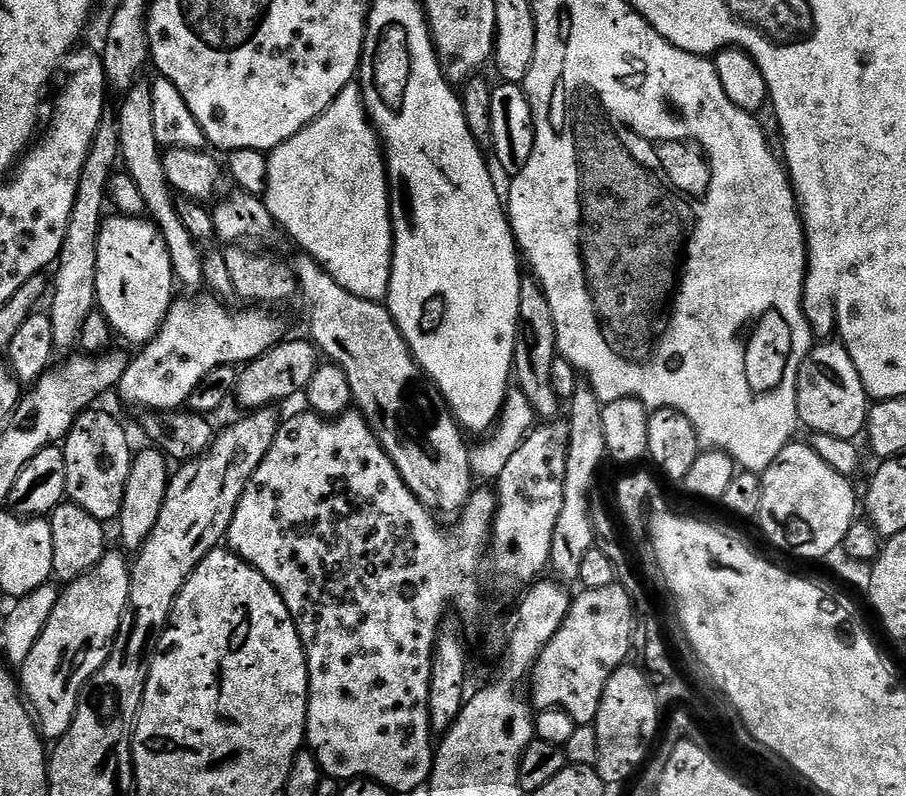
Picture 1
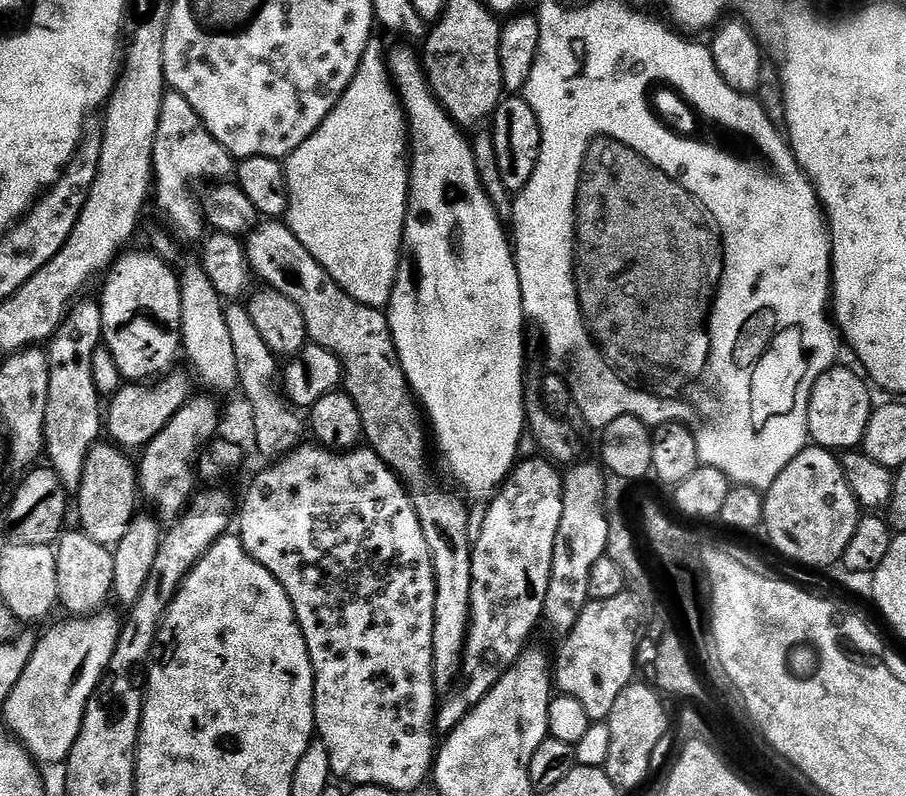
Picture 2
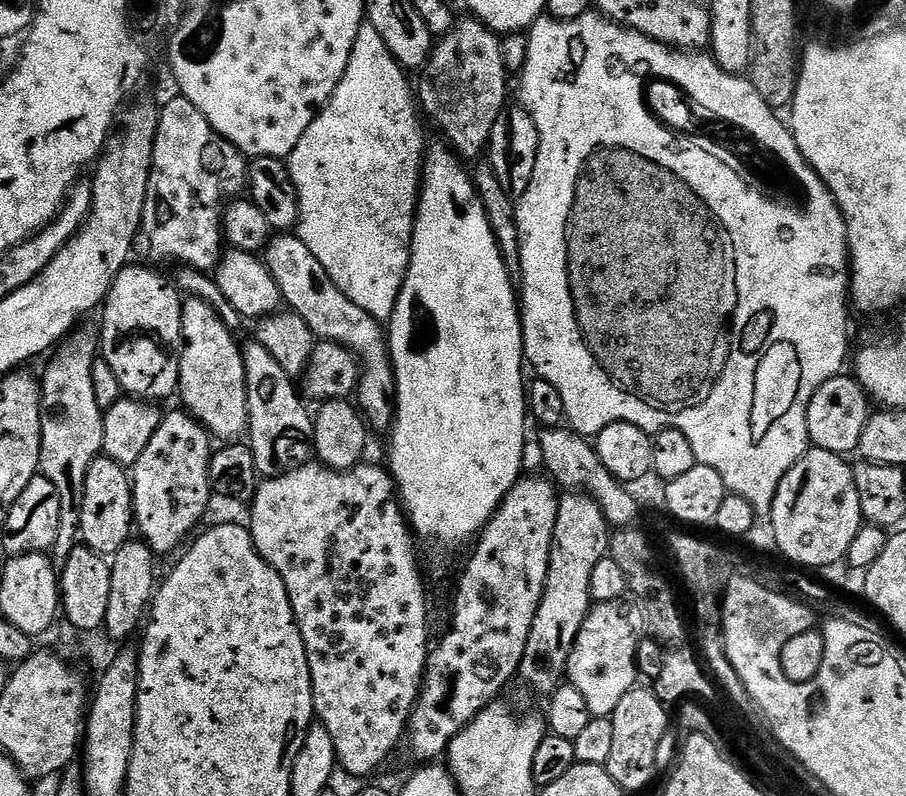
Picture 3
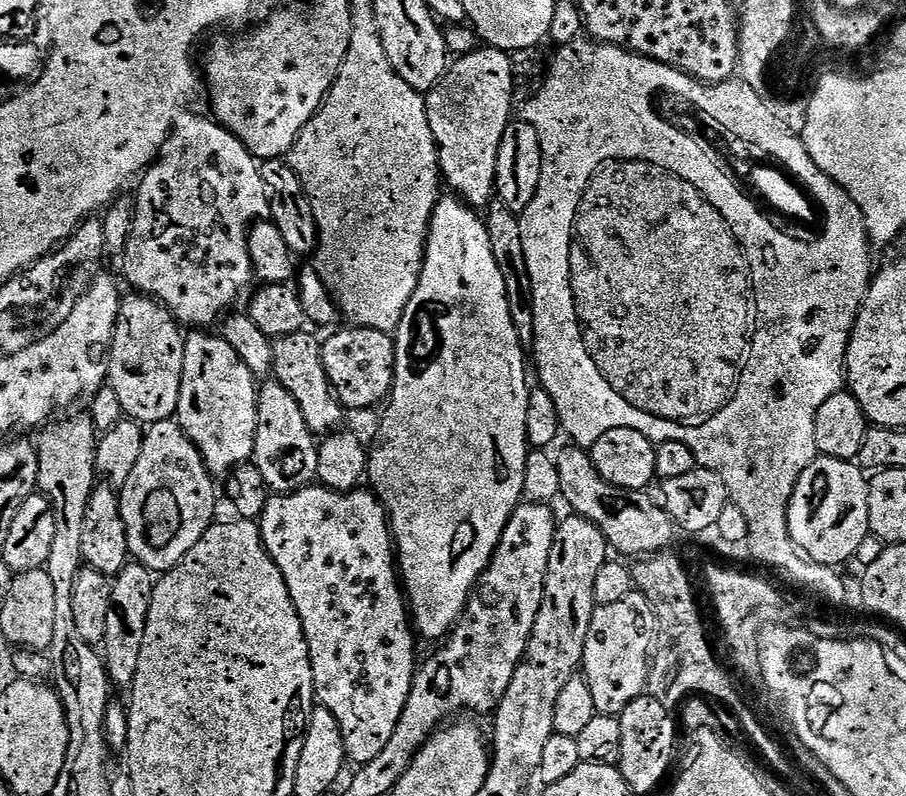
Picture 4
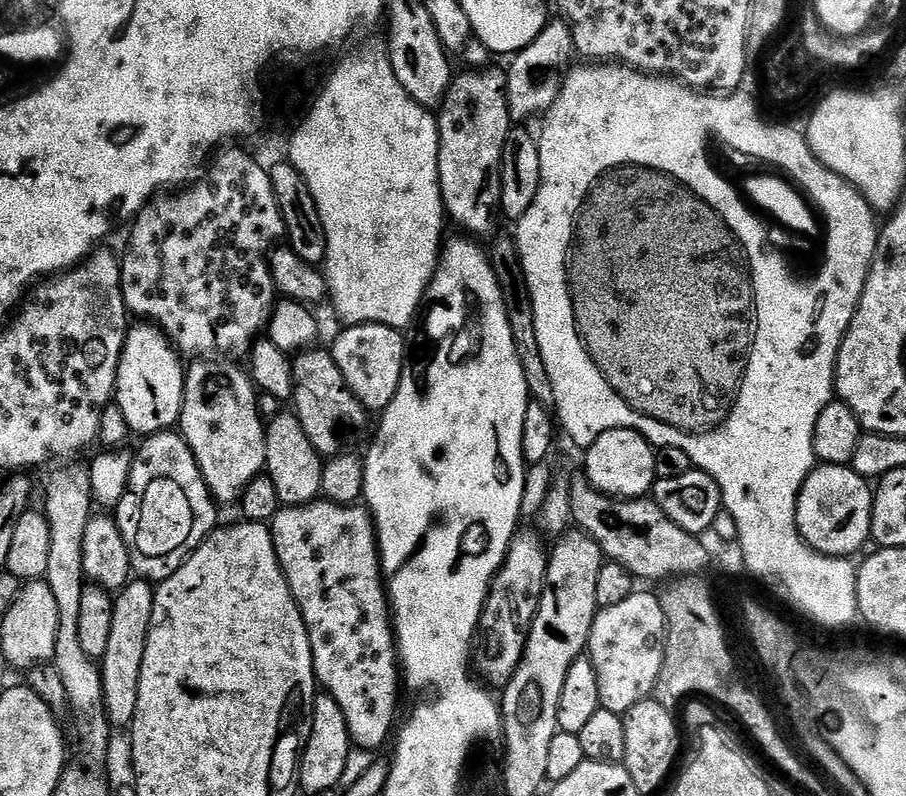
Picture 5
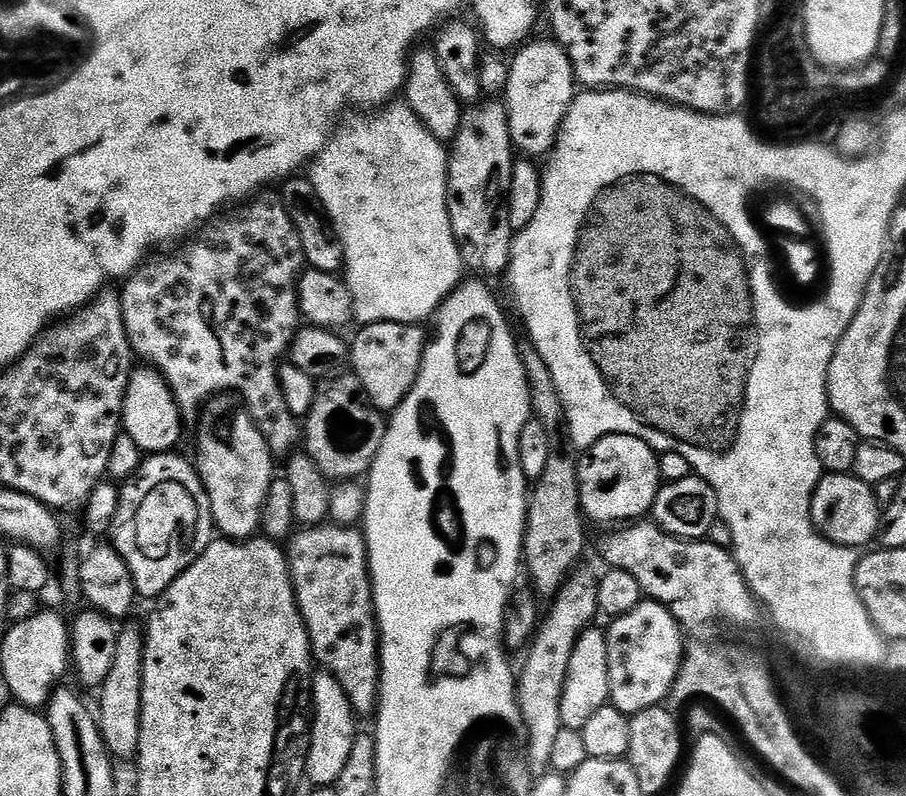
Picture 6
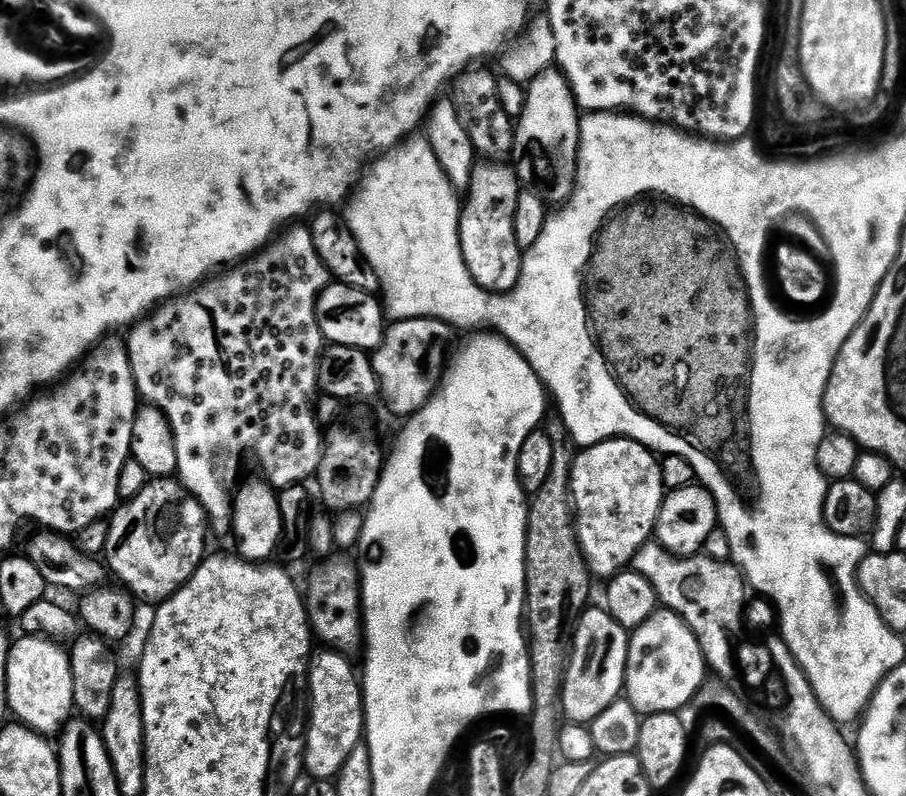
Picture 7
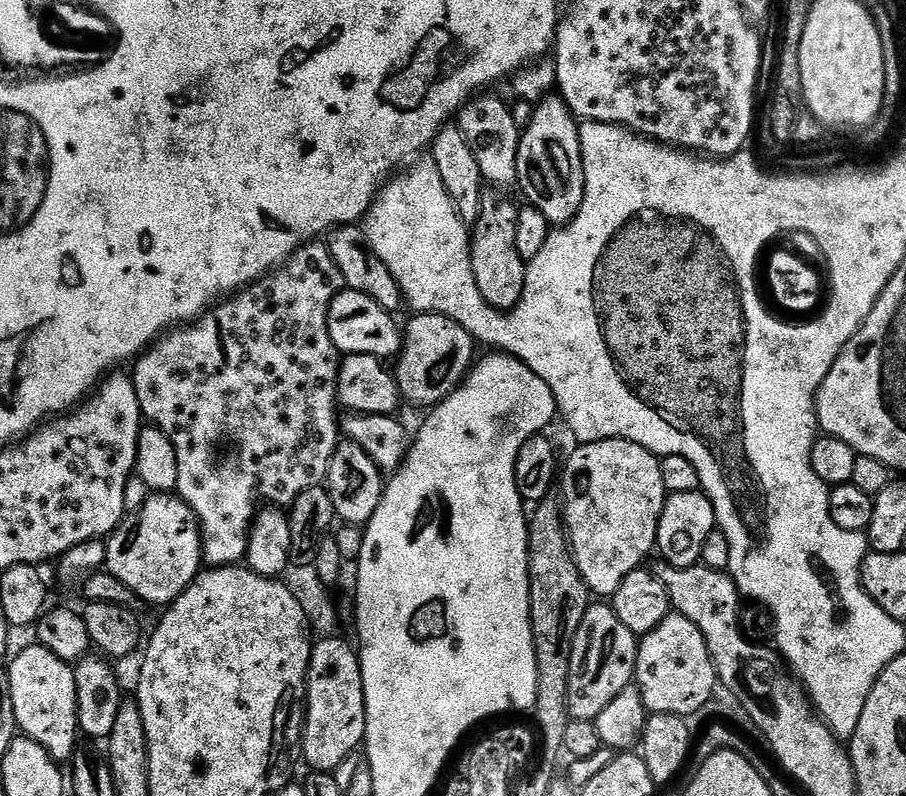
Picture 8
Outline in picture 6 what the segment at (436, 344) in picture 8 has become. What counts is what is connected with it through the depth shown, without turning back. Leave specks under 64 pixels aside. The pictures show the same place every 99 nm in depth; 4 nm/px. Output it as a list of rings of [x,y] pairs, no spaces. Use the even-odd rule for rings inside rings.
[[[366,324],[350,340],[350,368],[369,402],[381,412],[391,414],[410,394],[422,366],[426,332],[420,324]]]

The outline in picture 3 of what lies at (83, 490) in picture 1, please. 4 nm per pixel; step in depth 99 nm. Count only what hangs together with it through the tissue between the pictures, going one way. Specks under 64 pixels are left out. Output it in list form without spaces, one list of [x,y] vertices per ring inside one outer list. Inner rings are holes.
[[[99,455],[86,470],[86,486],[84,487],[84,497],[80,507],[80,527],[79,535],[87,547],[93,548],[105,558],[115,556],[116,551],[123,544],[129,543],[131,532],[134,532],[134,517],[132,515],[132,482],[129,473],[118,462],[111,460],[109,456]]]

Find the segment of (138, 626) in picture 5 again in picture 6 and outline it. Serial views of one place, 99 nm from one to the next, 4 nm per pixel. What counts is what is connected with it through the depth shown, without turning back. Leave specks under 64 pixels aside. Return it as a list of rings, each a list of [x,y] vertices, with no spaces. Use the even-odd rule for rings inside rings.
[[[128,628],[118,635],[118,650],[114,650],[114,666],[110,666],[110,678],[98,689],[100,695],[100,712],[98,708],[98,723],[108,755],[117,761],[135,761],[140,737],[140,719],[142,718],[142,678],[144,677],[144,632],[141,629]]]

